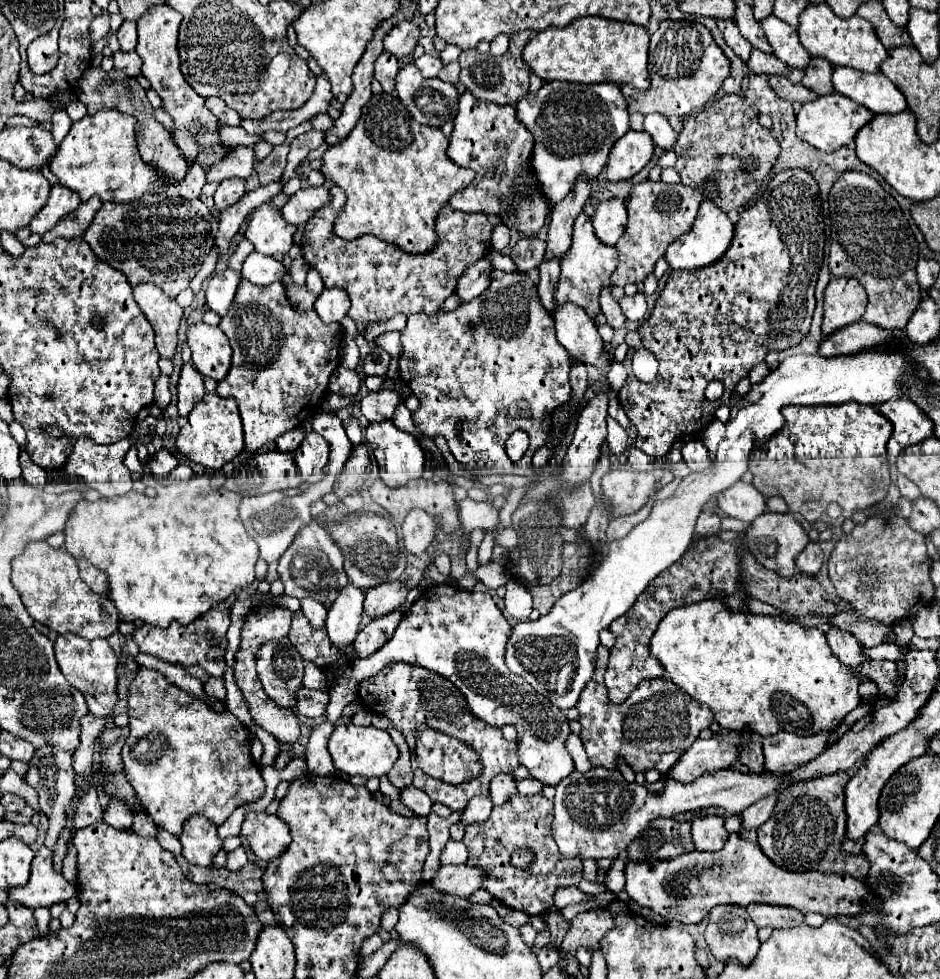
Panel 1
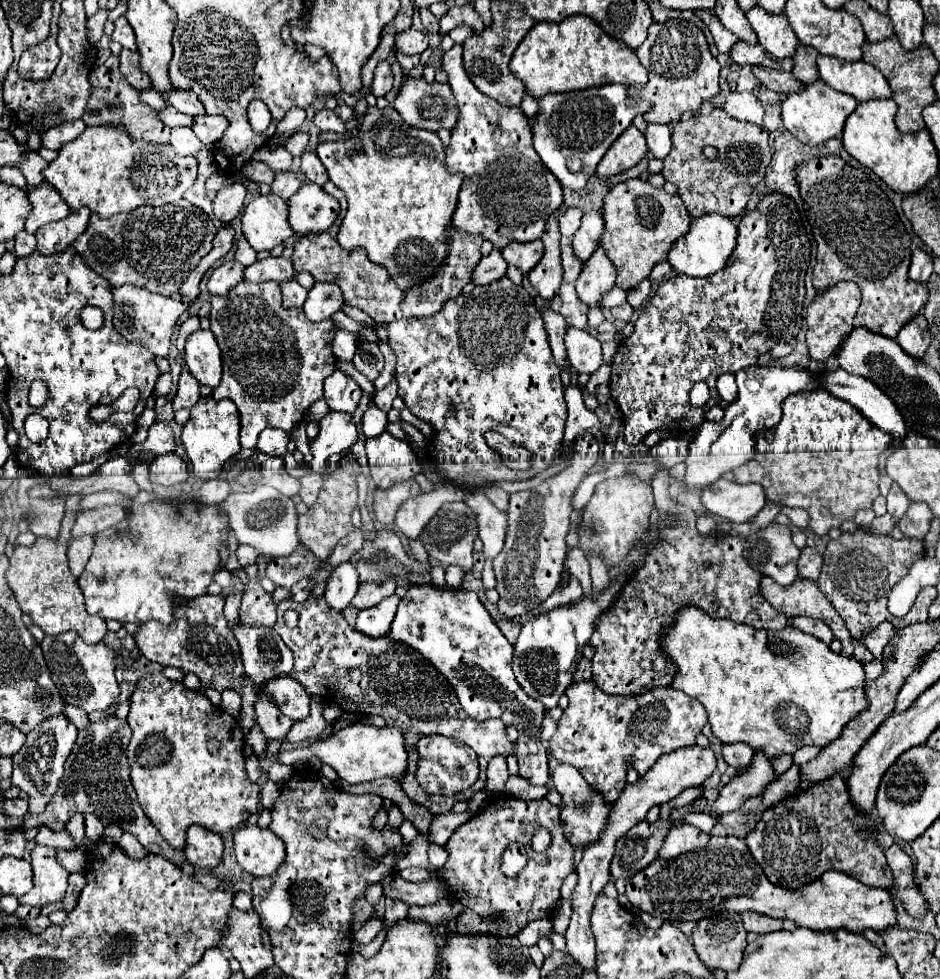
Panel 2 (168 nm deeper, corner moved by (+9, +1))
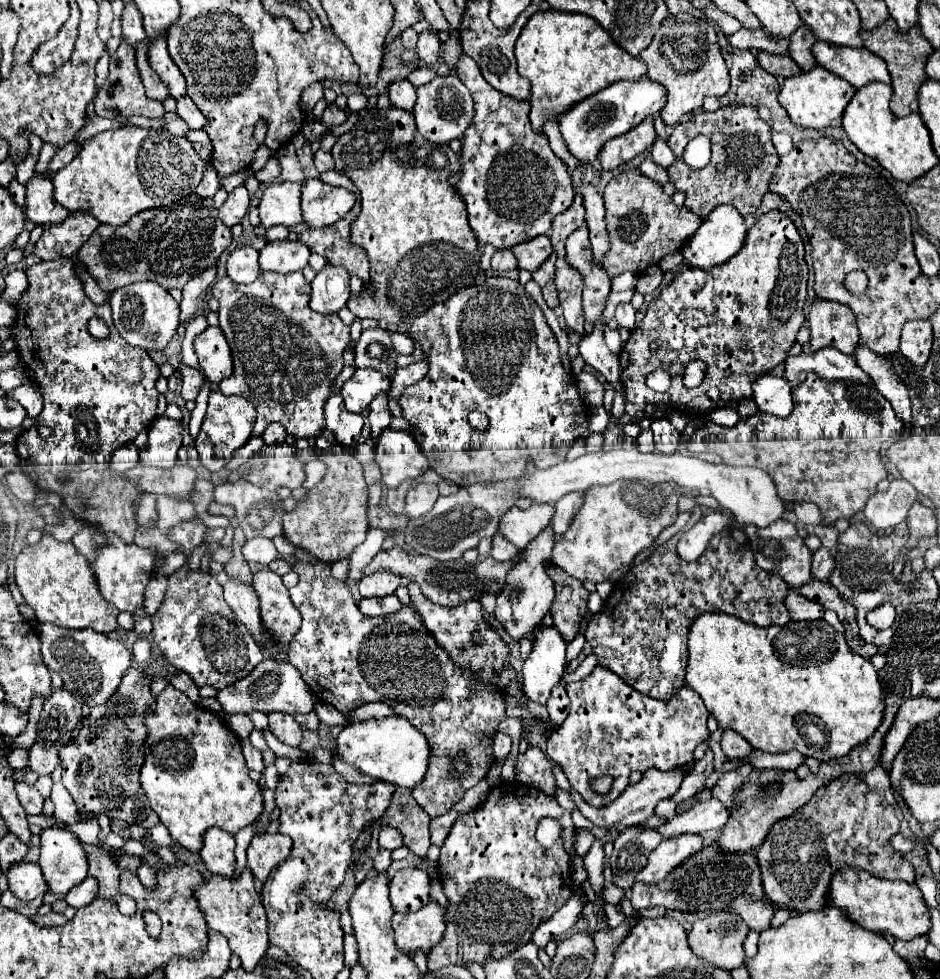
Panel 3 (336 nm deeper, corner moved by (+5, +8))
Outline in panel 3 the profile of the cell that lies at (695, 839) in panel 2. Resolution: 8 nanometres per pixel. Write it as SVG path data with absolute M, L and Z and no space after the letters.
M680 836L680 840L662 840L650 854L648 866L636 876L642 884L662 882L674 868L702 850L702 836Z

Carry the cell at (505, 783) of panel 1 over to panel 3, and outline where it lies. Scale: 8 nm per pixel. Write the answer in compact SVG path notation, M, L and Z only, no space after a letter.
M498 732L494 736L494 756L496 756L496 760L504 760L510 754L510 748L512 748L512 738L508 734Z

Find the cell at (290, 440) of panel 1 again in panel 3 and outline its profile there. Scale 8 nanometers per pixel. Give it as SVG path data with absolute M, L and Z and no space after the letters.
M272 422L272 424L264 430L262 438L264 438L266 444L284 444L284 440L286 440L286 430L284 430L282 424Z

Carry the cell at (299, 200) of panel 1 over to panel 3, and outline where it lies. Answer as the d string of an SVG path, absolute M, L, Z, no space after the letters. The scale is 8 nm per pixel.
M312 178L302 186L302 214L310 228L322 228L338 222L354 206L356 196L344 188L324 184Z

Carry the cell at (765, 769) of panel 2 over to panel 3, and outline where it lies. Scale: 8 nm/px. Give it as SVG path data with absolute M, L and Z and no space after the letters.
M710 798L706 802L698 802L688 812L676 814L672 820L662 824L658 834L662 838L674 838L682 834L700 834L706 830L720 830L728 820L728 810L716 800Z

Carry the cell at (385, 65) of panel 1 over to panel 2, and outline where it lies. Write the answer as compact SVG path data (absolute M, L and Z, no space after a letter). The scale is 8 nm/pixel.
M380 61L376 71L374 71L374 81L372 81L372 93L376 97L382 97L386 95L394 85L394 75L390 71L390 65L388 61Z

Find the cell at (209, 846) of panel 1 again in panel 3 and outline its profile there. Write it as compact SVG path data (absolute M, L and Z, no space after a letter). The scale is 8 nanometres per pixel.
M210 828L204 834L204 846L200 850L200 858L212 874L220 874L232 880L236 878L234 846L236 846L234 836L228 836L228 832L220 832L220 828Z

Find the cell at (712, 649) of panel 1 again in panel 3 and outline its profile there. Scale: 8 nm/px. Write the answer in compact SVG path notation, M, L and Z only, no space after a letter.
M706 612L692 622L688 652L686 686L700 694L720 728L736 730L756 750L770 754L798 750L804 756L830 762L864 744L882 724L884 698L878 672L868 658L862 658L848 646L844 634L836 632L822 618L756 628L722 612Z

